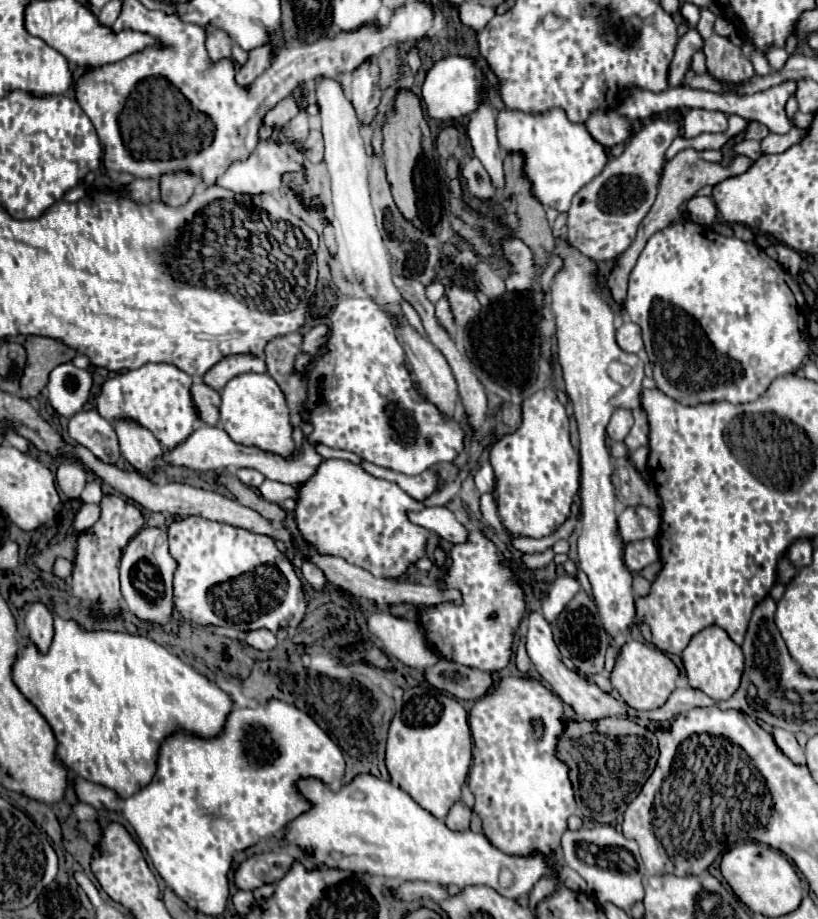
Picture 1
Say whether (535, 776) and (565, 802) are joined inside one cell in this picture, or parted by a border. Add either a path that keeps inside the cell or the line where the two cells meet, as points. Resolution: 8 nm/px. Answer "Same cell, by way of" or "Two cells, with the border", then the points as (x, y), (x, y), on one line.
Same cell, by way of (567, 797)

